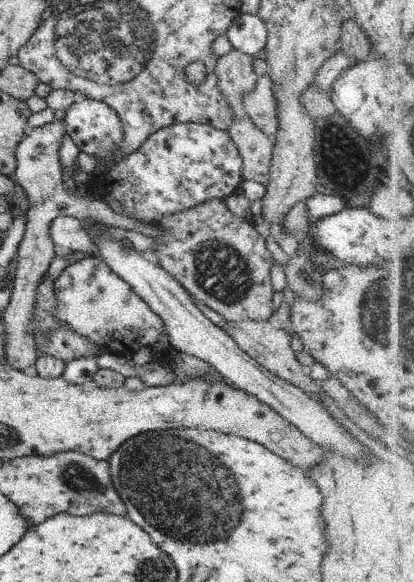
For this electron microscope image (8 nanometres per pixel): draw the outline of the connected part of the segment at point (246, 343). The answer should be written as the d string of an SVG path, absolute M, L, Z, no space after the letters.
M243 319L233 322L223 321L218 326L258 365L260 364L276 377L295 385L295 387L299 387L301 391L305 391L312 399L320 399L318 389L313 389L314 383L312 380L307 377L307 375L301 373L301 365L299 365L293 351L291 351L290 331L285 331L276 325L271 325L267 320L252 321L249 319Z

